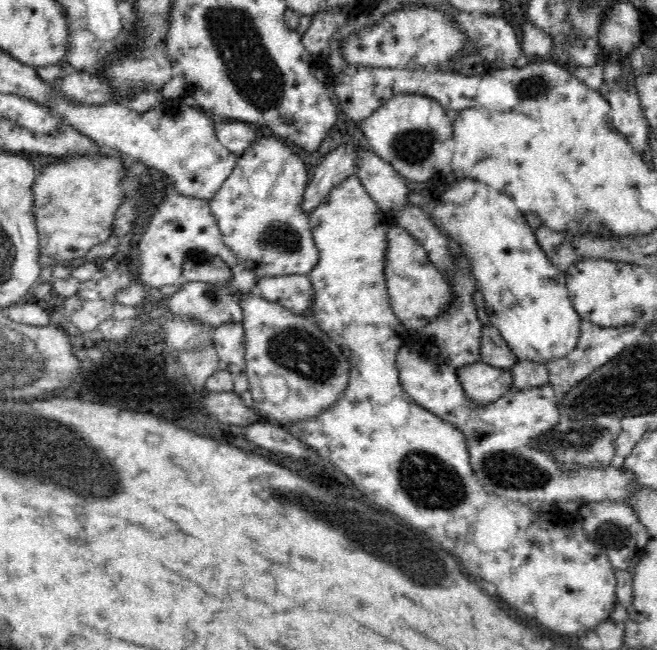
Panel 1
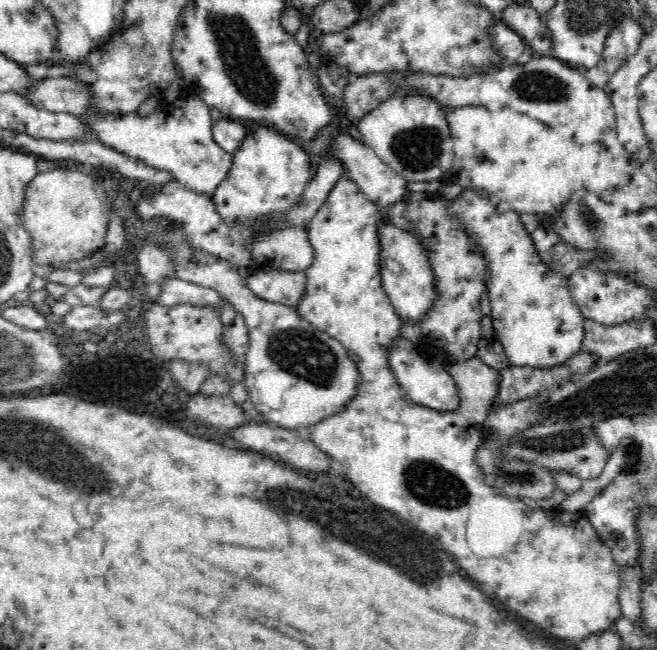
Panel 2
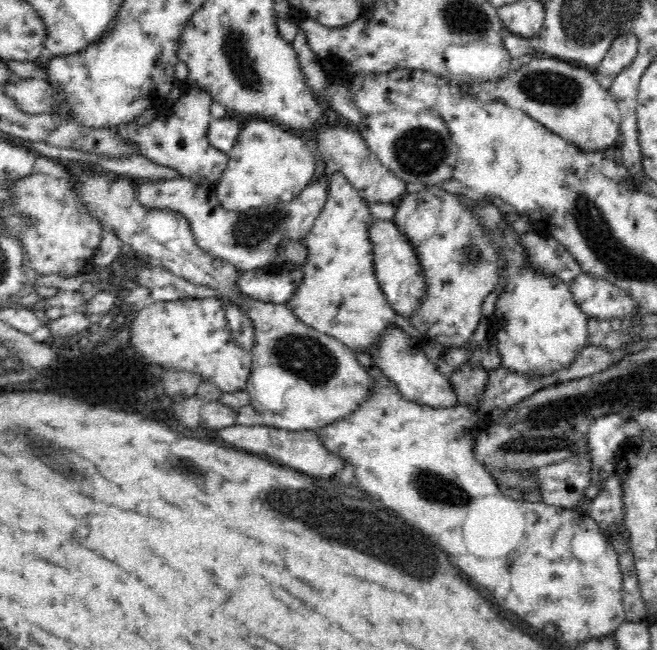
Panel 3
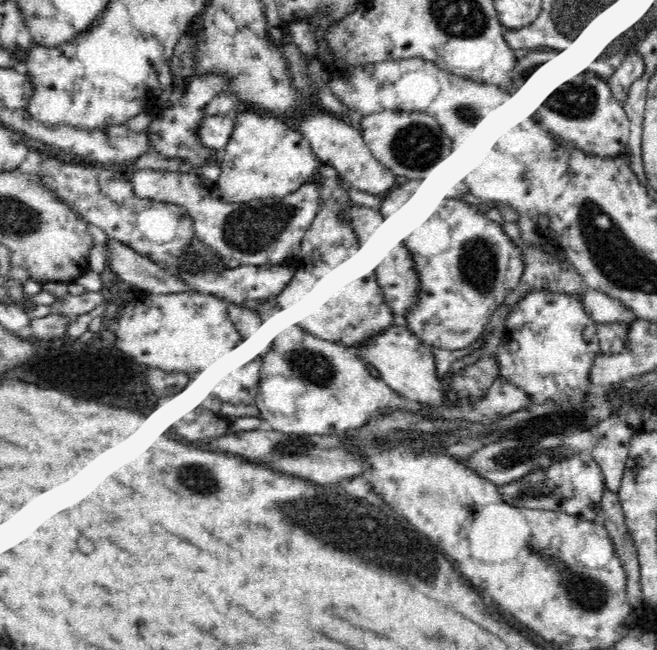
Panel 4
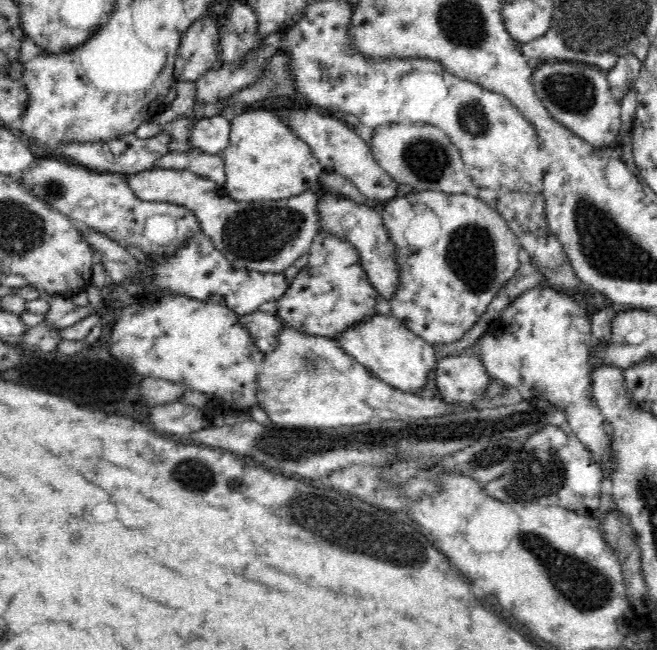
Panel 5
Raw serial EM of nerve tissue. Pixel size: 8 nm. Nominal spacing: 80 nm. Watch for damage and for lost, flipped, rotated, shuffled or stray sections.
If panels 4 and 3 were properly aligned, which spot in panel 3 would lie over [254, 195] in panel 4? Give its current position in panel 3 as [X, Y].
[257, 198]

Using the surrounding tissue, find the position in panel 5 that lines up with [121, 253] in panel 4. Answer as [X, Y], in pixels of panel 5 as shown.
[125, 257]

